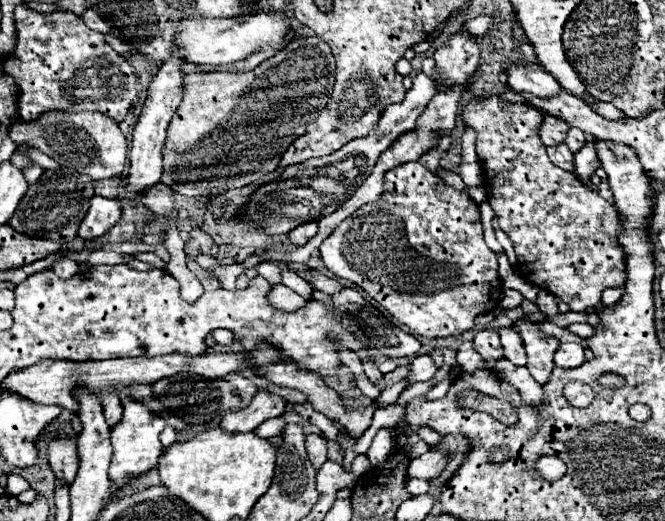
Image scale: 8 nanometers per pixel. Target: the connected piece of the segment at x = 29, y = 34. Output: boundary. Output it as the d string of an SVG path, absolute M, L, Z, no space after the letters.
M23 5L15 7L15 27L17 45L3 59L3 71L15 79L19 89L21 123L33 123L49 111L101 111L113 121L125 119L139 93L137 77L127 59L115 53L101 33L91 31L73 13L37 13Z

